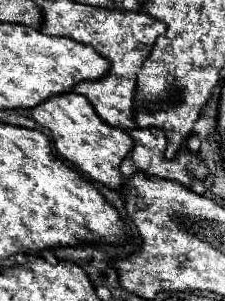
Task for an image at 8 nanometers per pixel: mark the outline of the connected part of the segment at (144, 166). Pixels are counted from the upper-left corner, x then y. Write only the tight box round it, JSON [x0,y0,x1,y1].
[128,127,208,185]

